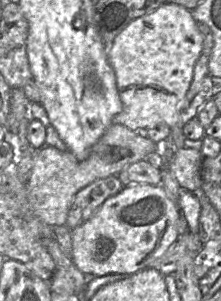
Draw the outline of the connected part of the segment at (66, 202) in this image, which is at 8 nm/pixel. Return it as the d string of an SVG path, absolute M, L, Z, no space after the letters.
M112 124L93 146L85 160L78 160L70 151L55 147L42 147L35 157L26 183L27 197L34 214L51 227L65 226L75 195L96 180L118 175L130 164L145 160L157 152L158 144L144 138L122 124Z

